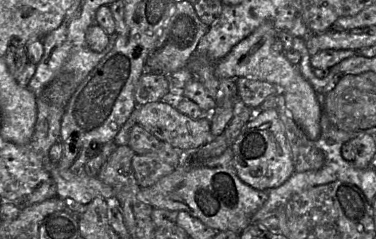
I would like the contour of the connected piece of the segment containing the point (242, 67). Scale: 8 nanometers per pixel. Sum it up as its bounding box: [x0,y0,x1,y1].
[215,22,321,141]

